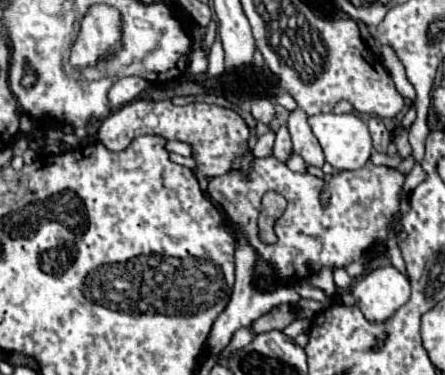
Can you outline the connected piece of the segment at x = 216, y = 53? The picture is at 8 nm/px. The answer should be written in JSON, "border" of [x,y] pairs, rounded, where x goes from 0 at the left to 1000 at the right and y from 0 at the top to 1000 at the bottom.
{"border":[[[483,109],[483,120],[474,125],[474,147],[470,147],[470,195],[501,195],[506,173],[501,173],[501,125],[492,109]]]}

